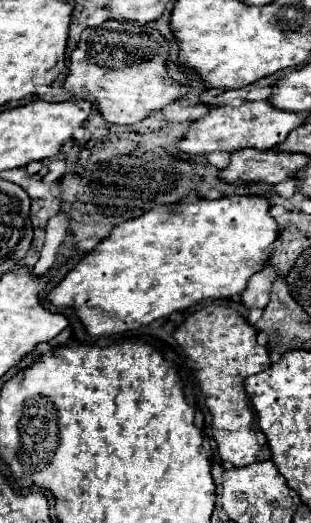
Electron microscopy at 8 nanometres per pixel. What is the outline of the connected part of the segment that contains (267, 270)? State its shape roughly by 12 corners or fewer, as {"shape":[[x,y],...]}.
{"shape":[[273,267],[255,273],[241,303],[249,309],[263,309],[275,279]]}

